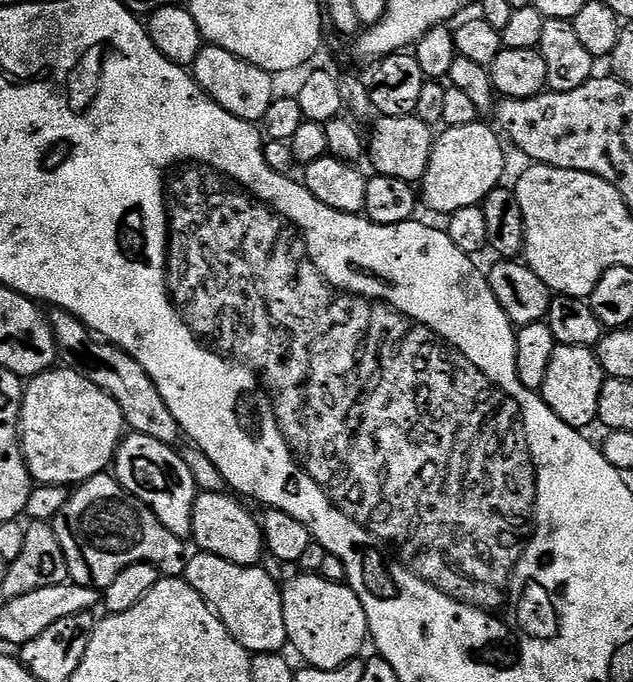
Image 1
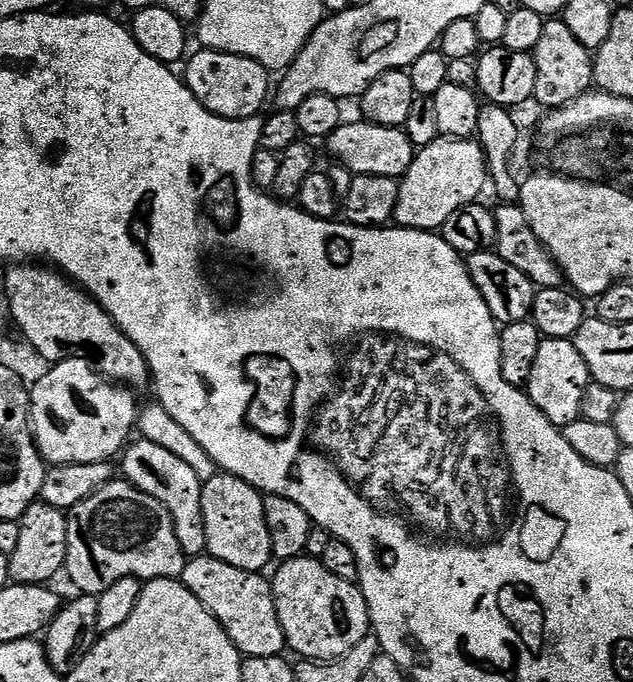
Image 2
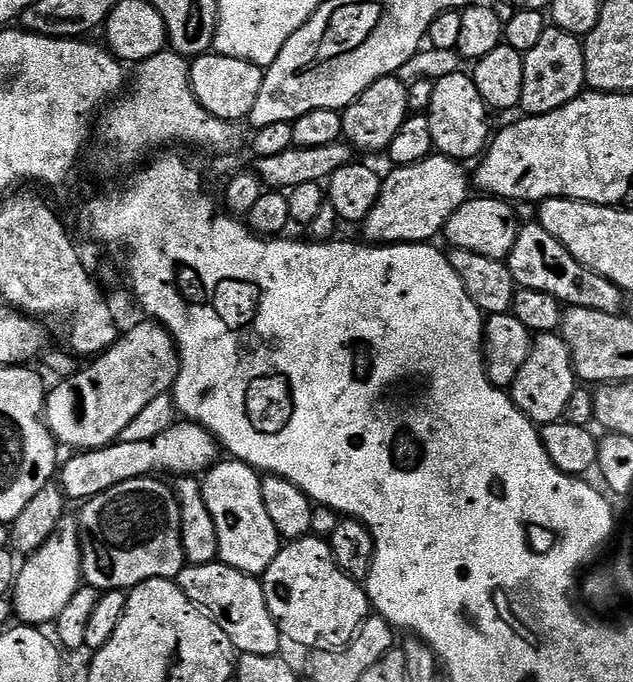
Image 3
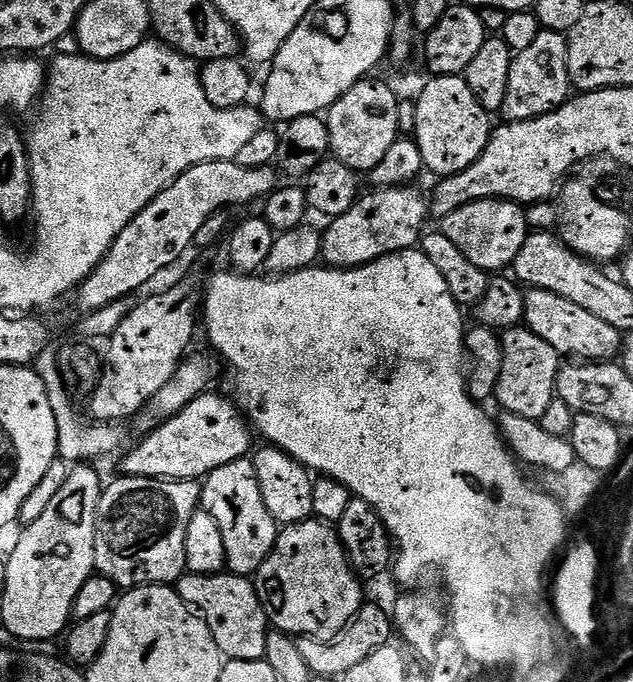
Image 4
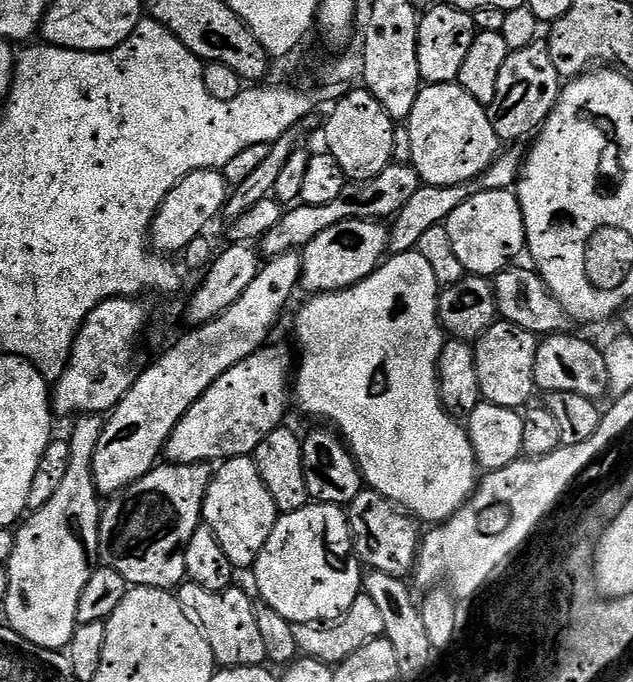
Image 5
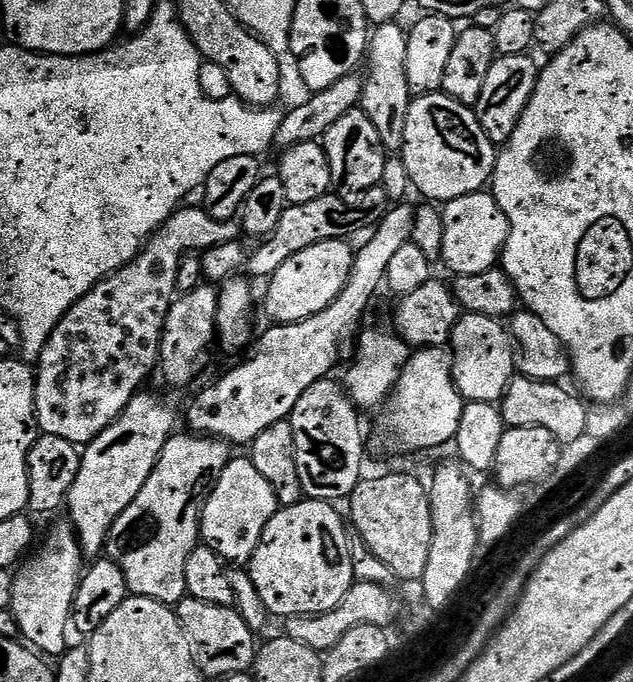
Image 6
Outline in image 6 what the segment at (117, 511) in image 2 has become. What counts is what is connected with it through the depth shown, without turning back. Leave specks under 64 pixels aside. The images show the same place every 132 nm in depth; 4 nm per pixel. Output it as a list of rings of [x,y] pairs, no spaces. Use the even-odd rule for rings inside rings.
[[[203,434],[173,435],[166,442],[160,460],[154,466],[146,486],[138,490],[138,498],[122,510],[122,514],[112,524],[108,535],[106,552],[122,570],[128,591],[133,596],[145,596],[158,600],[161,604],[175,606],[184,599],[186,586],[186,558],[198,547],[200,540],[200,511],[213,483],[214,474],[219,474],[229,462],[229,445],[223,440],[209,438]]]

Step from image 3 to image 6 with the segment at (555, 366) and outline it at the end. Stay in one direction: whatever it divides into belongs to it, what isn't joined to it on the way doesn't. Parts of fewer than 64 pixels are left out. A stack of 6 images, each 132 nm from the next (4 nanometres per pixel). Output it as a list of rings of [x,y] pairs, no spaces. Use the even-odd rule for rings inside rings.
[[[469,312],[461,315],[454,326],[450,351],[452,354],[452,383],[468,402],[496,404],[503,400],[512,377],[518,372],[518,349],[511,331],[494,316]]]

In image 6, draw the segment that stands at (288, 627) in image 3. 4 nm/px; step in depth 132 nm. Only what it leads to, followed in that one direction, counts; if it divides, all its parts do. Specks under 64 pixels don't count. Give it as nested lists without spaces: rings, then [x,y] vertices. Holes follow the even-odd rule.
[[[301,498],[297,504],[281,507],[270,518],[266,530],[260,539],[258,550],[254,550],[246,571],[253,579],[262,602],[274,617],[281,616],[319,616],[321,612],[334,610],[342,598],[351,590],[354,583],[352,572],[350,532],[346,520],[336,513],[337,505],[327,500],[310,500]]]

